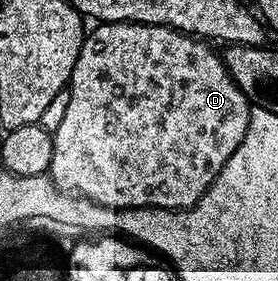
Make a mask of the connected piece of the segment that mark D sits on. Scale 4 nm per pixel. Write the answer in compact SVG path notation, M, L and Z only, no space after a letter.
M100 23L87 32L84 44L78 53L78 61L74 61L74 73L67 90L70 93L70 105L66 105L66 114L62 117L62 125L52 132L54 141L54 157L50 177L60 191L66 191L81 199L89 199L103 207L123 209L126 207L166 207L169 209L187 209L193 207L208 191L208 187L230 161L230 153L238 149L242 137L246 137L250 104L248 98L238 89L238 85L230 77L223 58L211 51L205 40L195 35L185 35L183 31L175 31L172 27L151 27L148 23Z

